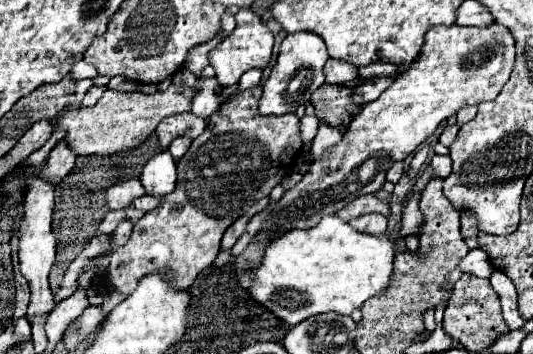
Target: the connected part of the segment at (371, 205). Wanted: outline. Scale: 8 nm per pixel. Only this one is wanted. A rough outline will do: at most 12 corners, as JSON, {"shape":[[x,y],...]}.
{"shape":[[371,194],[357,196],[335,212],[345,222],[381,212],[389,216],[389,204]]}

